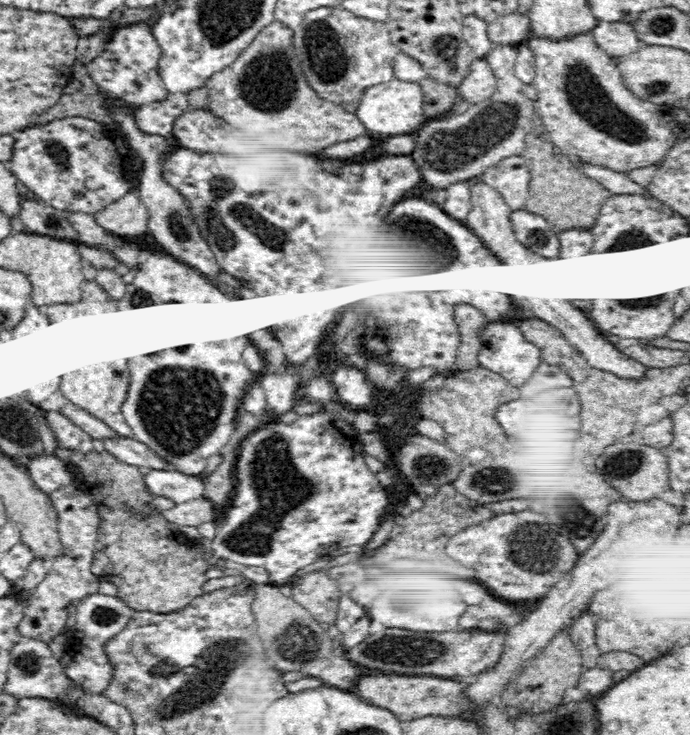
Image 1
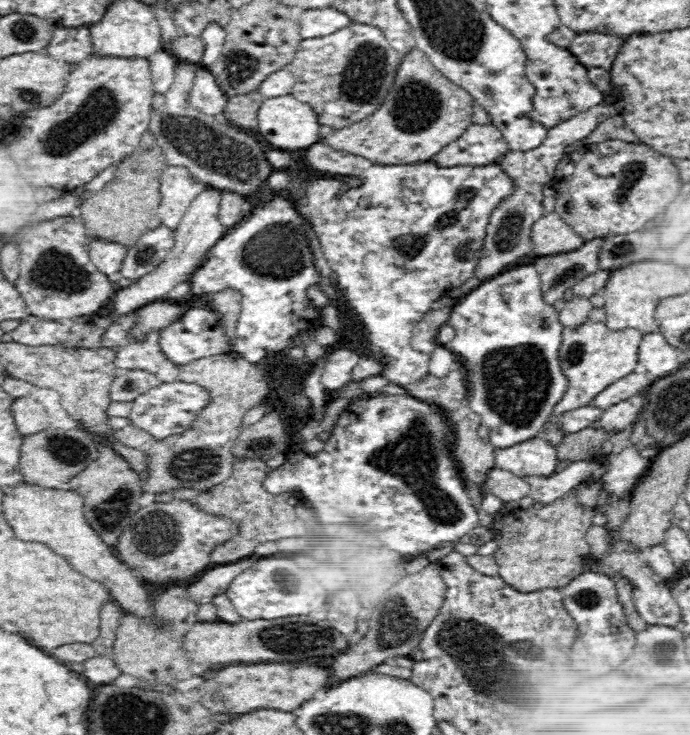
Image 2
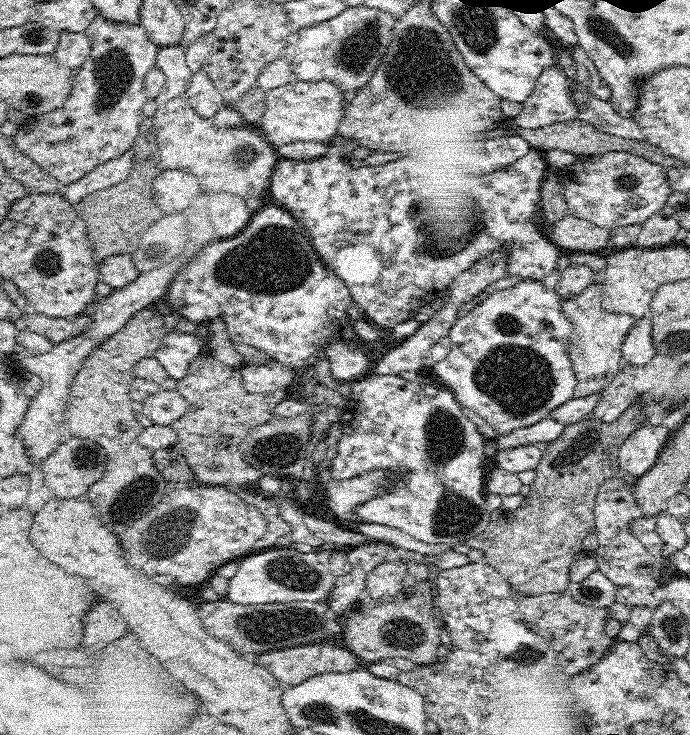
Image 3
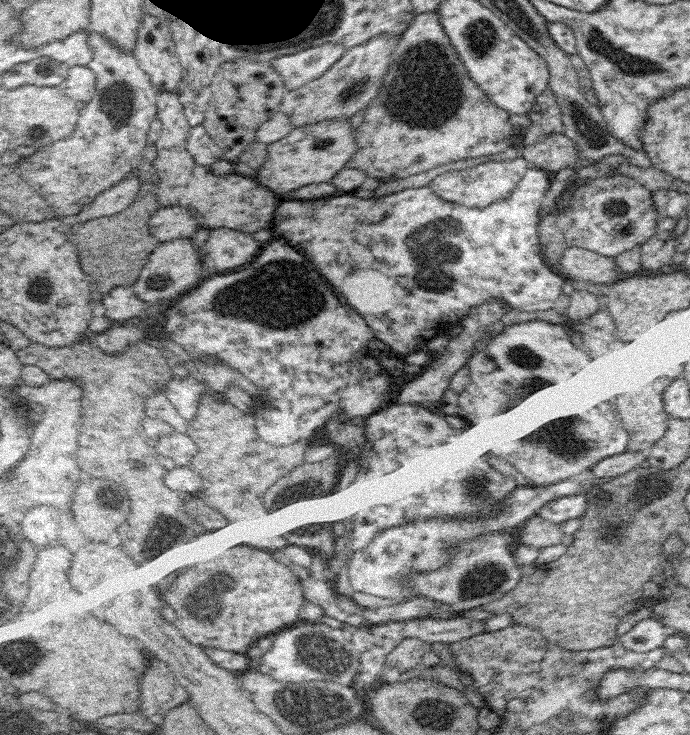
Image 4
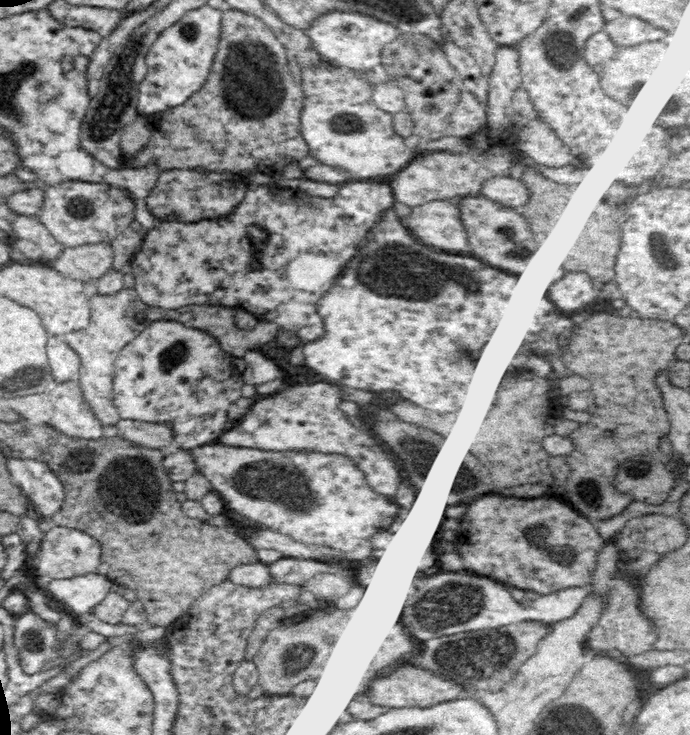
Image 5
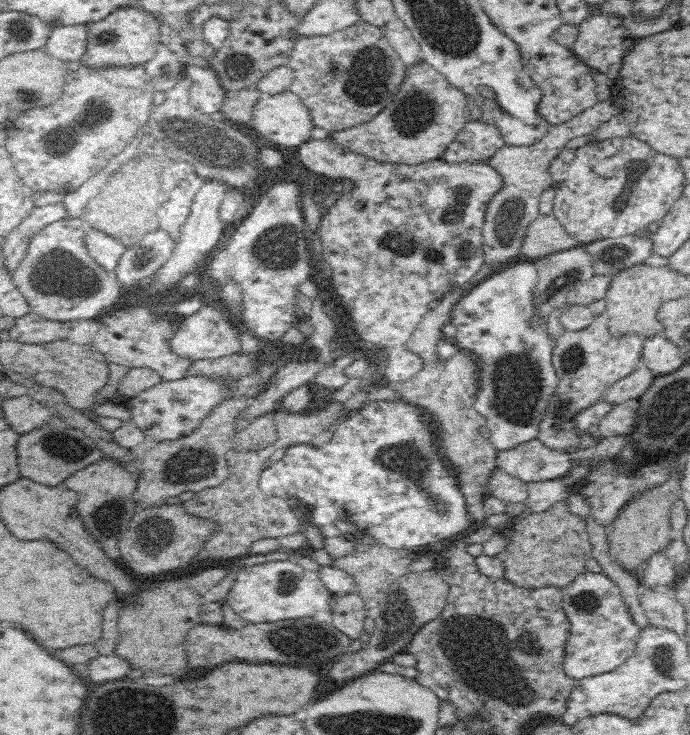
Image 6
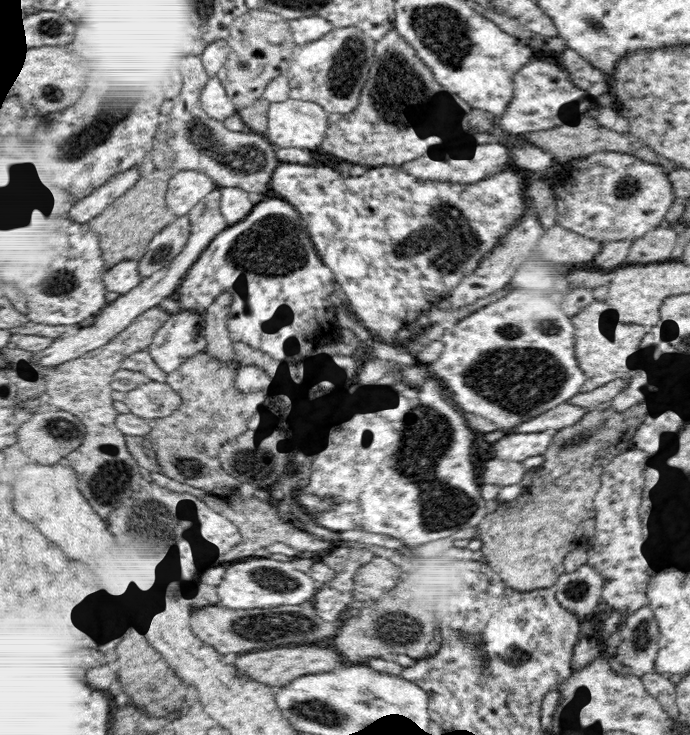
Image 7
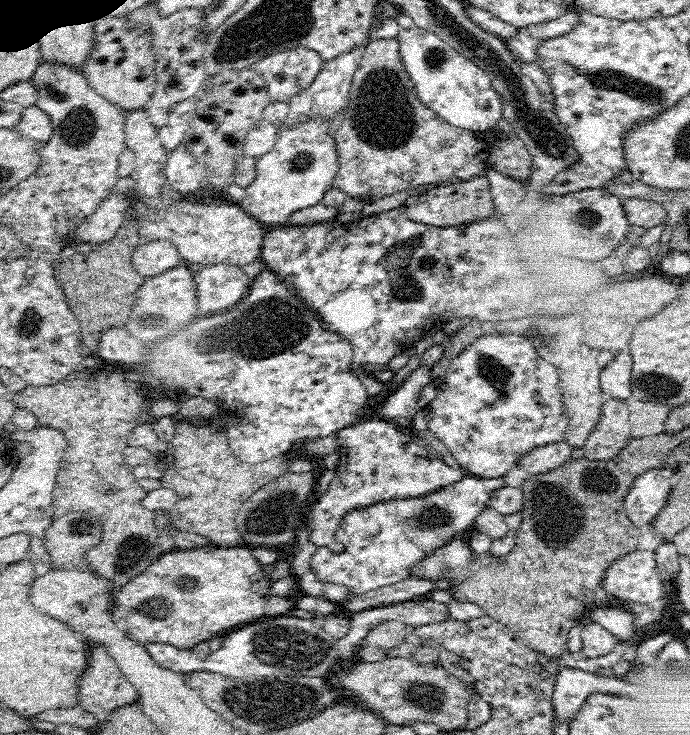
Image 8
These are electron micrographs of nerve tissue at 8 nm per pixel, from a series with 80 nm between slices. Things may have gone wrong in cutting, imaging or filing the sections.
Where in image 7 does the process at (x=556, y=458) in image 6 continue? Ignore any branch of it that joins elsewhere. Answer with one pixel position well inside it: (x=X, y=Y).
(x=514, y=447)

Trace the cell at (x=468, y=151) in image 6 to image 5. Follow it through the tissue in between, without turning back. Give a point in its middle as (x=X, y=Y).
(x=186, y=197)

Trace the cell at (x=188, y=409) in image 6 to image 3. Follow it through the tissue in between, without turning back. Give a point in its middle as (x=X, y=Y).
(x=162, y=408)

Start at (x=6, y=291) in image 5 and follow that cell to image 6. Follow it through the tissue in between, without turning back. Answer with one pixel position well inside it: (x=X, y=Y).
(x=633, y=299)

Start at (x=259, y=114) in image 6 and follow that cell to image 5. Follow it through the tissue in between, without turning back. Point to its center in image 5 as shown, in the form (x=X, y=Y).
(x=343, y=130)

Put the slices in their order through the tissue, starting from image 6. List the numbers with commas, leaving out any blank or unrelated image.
6, 2, 1, 7, 3, 4, 8, 5

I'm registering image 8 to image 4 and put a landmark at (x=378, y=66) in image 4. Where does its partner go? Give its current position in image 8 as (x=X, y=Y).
(x=345, y=87)

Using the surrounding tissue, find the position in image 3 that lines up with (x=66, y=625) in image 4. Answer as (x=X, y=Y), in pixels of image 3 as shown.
(x=15, y=564)

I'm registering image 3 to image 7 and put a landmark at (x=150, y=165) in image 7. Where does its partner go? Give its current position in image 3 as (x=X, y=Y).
(x=136, y=162)

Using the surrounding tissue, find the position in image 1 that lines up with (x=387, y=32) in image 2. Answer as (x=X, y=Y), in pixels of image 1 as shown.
(x=299, y=15)

